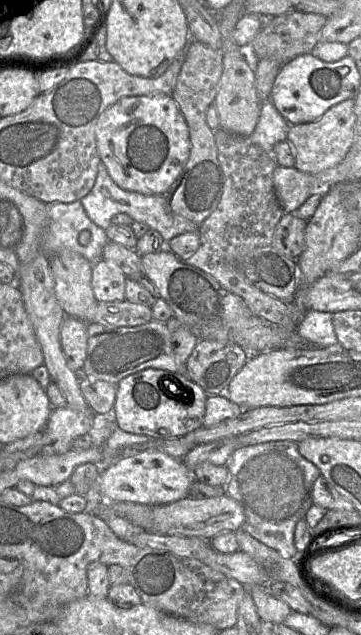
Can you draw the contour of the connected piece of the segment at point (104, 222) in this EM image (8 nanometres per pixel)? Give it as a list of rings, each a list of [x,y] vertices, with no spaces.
[[[102,163],[98,167],[96,180],[91,191],[80,202],[89,219],[102,229],[108,228],[111,224],[112,216],[117,213],[126,213],[133,221],[143,223],[149,229],[159,232],[166,242],[179,234],[197,231],[199,227],[194,222],[172,213],[168,207],[166,194],[144,195],[120,188],[113,182]]]

